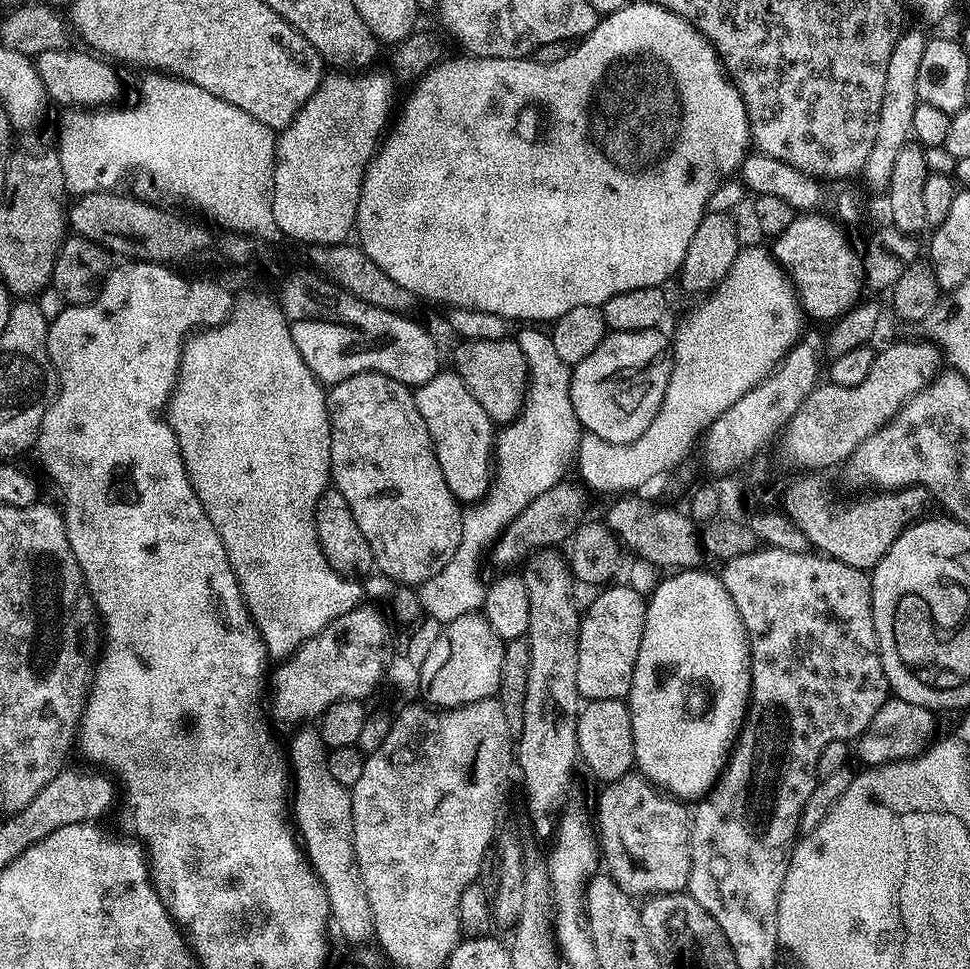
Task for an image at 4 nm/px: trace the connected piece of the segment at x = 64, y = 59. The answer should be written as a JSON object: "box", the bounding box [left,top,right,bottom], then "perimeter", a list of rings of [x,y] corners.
{"box":[35,46,120,110],"perimeter":[[[71,46],[58,50],[46,50],[35,57],[38,78],[42,78],[42,86],[46,90],[49,101],[64,106],[75,106],[80,110],[100,110],[112,106],[120,96],[120,76],[107,59],[93,54],[91,51],[75,52]]]}

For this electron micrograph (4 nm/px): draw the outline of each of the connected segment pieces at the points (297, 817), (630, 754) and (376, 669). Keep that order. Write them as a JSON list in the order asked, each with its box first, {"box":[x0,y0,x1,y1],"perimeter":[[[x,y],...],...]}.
[{"box":[286,727,374,944],"perimeter":[[[319,727],[297,728],[300,729],[293,734],[288,748],[286,744],[290,780],[294,785],[290,812],[308,863],[328,895],[328,911],[335,931],[337,928],[348,944],[364,944],[373,939],[374,914],[370,914],[370,898],[366,898],[366,886],[356,864],[356,847],[352,841],[352,793],[330,775],[329,749],[324,747]]]},{"box":[576,700,636,784],"perimeter":[[[589,700],[576,714],[576,751],[600,782],[609,784],[629,775],[636,763],[634,730],[624,700]]]},{"box":[270,606,390,722],"perimeter":[[[361,606],[359,608],[355,608],[354,610],[350,610],[346,614],[342,614],[342,618],[334,618],[329,624],[326,625],[325,628],[322,629],[318,634],[314,634],[314,638],[310,638],[304,645],[300,647],[300,649],[293,654],[289,659],[283,661],[279,665],[280,668],[276,672],[276,677],[271,677],[270,680],[270,692],[272,696],[272,704],[271,704],[271,696],[270,696],[270,708],[276,711],[276,716],[280,720],[300,720],[296,722],[312,722],[317,718],[323,716],[324,712],[328,709],[328,707],[334,702],[338,702],[339,700],[359,700],[363,701],[365,699],[364,696],[368,696],[372,691],[376,688],[376,683],[379,682],[380,679],[384,676],[384,663],[388,660],[388,624],[390,625],[390,620],[387,615],[384,616],[379,612],[376,608],[367,608],[367,606]]]}]

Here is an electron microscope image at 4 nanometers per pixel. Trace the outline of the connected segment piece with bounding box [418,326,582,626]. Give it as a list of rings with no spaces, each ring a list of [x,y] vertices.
[[[524,326],[524,328],[515,333],[514,339],[517,346],[522,350],[522,354],[526,358],[526,362],[530,365],[531,371],[534,373],[534,392],[540,396],[548,396],[548,416],[543,416],[540,412],[525,411],[518,419],[510,424],[505,424],[495,433],[494,436],[494,475],[490,480],[490,487],[484,493],[483,497],[475,502],[469,503],[463,509],[464,517],[462,518],[462,542],[458,546],[458,550],[454,550],[454,558],[450,558],[450,562],[446,562],[446,566],[442,566],[442,570],[438,570],[438,574],[434,574],[434,578],[430,578],[426,583],[419,585],[418,591],[420,601],[424,607],[424,614],[427,619],[436,620],[441,626],[454,622],[454,618],[462,618],[462,614],[470,614],[471,612],[480,612],[484,606],[484,594],[486,591],[486,580],[480,577],[480,563],[484,560],[484,555],[489,555],[490,549],[499,540],[500,535],[510,526],[510,522],[514,522],[514,518],[518,518],[518,514],[522,514],[522,510],[526,510],[526,506],[530,502],[534,502],[534,498],[538,498],[538,494],[542,494],[546,490],[550,490],[554,485],[561,483],[565,479],[564,467],[573,463],[576,451],[578,450],[578,442],[580,441],[580,433],[582,431],[578,418],[574,414],[574,402],[570,402],[570,382],[572,381],[572,368],[566,362],[562,362],[562,358],[558,358],[558,354],[554,351],[554,342],[551,335],[547,331],[544,332],[540,326]]]

